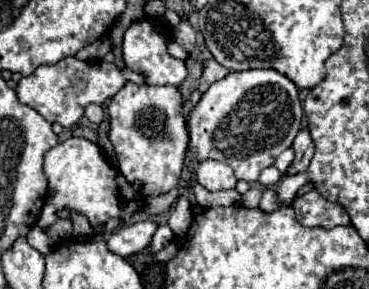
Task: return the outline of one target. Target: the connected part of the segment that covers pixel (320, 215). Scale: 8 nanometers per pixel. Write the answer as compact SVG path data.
M316 189L294 199L292 209L296 213L296 221L302 227L332 229L332 227L338 227L338 225L342 225L342 227L352 225L346 209L340 203L332 203L332 201L324 199Z

